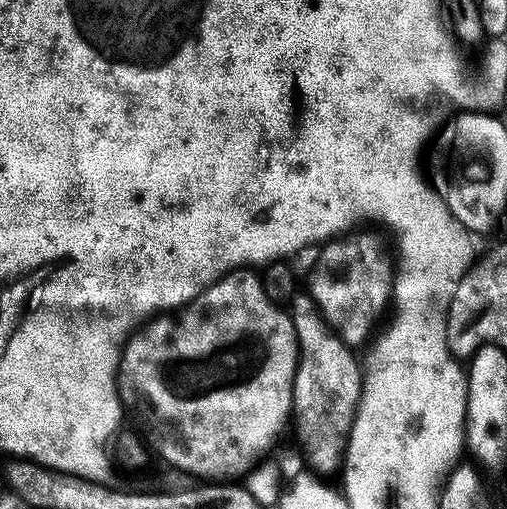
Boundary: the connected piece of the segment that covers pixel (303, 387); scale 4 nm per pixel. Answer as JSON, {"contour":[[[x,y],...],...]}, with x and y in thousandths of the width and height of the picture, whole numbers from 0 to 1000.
{"contour":[[[588,576],[568,595],[572,627],[584,646],[588,664],[588,729],[580,737],[580,796],[576,831],[588,837],[588,870],[611,908],[609,923],[635,937],[651,937],[659,923],[673,919],[682,892],[682,864],[690,837],[698,831],[698,815],[706,809],[706,782],[714,778],[716,723],[698,707],[700,692],[675,672],[669,658],[659,656],[649,635],[635,619],[635,609],[607,576]]]}

